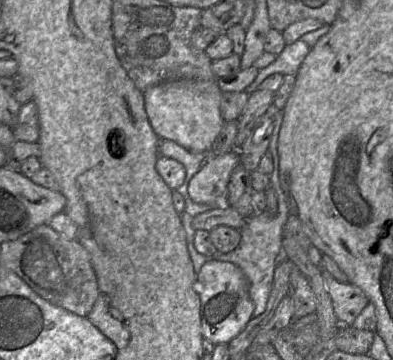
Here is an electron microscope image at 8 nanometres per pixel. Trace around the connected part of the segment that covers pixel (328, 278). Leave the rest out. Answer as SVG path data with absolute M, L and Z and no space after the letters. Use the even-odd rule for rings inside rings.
M325 268L322 277L330 294L335 315L341 325L351 326L356 317L368 304L365 293L350 282L341 283Z

